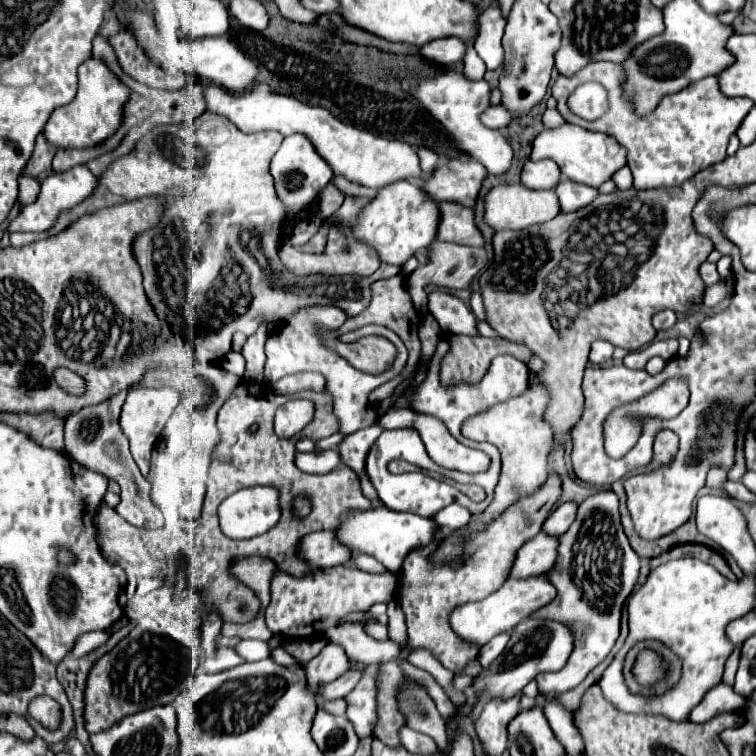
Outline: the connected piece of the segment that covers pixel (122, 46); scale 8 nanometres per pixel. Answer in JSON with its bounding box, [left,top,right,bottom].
[110,32,186,90]

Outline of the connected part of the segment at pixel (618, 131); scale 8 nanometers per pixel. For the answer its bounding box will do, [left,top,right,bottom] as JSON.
[552,62,754,190]

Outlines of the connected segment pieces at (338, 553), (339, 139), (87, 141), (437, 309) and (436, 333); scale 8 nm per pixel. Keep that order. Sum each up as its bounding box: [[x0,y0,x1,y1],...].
[[298,530,352,568],[204,82,422,190],[44,58,130,148],[428,290,476,336],[418,314,442,360]]

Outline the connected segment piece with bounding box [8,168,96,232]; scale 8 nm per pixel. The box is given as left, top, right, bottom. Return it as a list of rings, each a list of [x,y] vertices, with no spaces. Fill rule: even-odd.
[[[70,168],[66,172],[52,172],[48,178],[42,180],[42,190],[38,194],[38,200],[34,204],[22,208],[22,212],[18,214],[18,218],[10,222],[8,232],[44,232],[44,230],[48,230],[62,210],[72,208],[80,200],[84,200],[86,196],[90,196],[92,190],[94,190],[94,186],[96,186],[96,176],[90,170]]]

